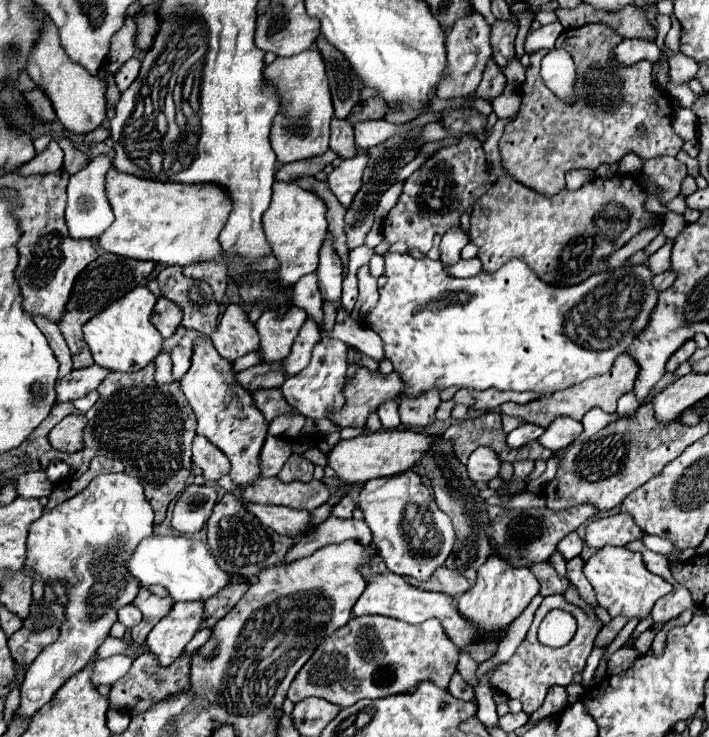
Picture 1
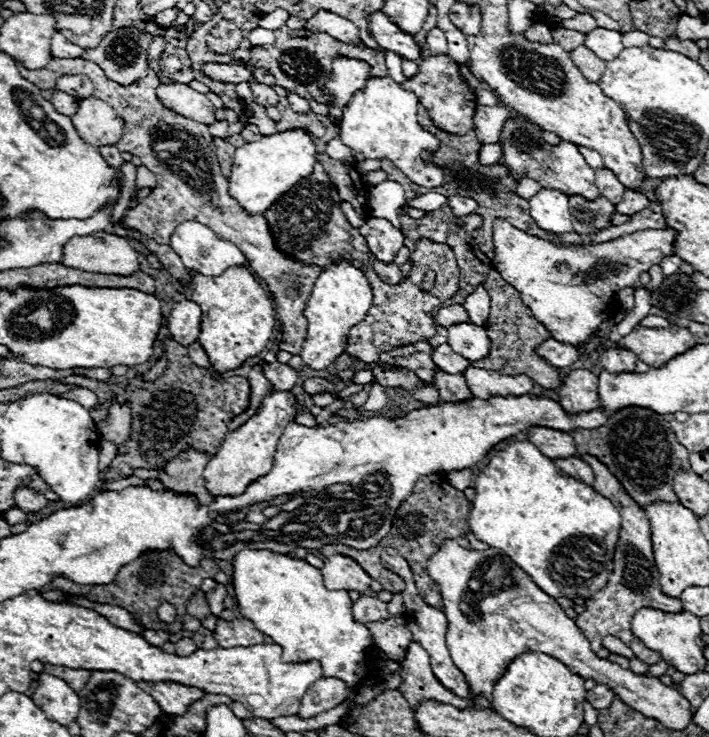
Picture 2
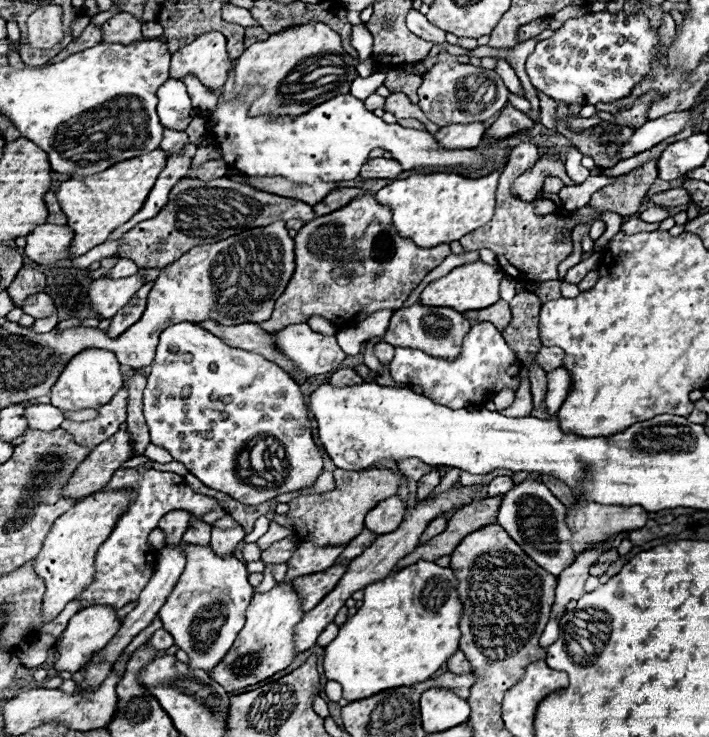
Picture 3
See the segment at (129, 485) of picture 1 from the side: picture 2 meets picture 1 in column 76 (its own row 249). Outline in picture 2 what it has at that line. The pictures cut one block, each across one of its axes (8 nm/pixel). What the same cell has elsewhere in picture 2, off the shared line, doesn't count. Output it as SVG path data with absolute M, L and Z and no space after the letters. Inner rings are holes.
M496 218L492 226L494 268L512 284L534 318L546 326L550 336L564 344L588 342L590 334L614 312L620 310L618 298L612 298L626 286L636 286L642 272L672 254L672 230L638 230L602 244L554 244L524 234L510 222Z

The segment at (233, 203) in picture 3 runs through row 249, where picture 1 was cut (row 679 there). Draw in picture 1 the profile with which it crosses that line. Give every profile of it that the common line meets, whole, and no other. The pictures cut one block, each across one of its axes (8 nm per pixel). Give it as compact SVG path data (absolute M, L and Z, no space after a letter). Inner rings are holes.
M144 652L144 654L136 656L132 668L128 670L128 676L124 676L116 684L112 684L112 690L108 694L110 708L124 710L128 714L138 714L138 712L146 712L148 708L152 708L160 700L166 700L166 698L182 692L182 690L188 692L190 690L190 666L192 666L194 654L196 652L182 654L166 668L160 666L156 654L152 654L152 652Z

